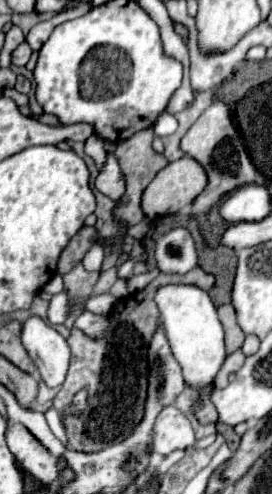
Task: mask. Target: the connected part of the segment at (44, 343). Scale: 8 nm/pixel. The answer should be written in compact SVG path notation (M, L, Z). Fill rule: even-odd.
M30 318L28 322L24 322L22 344L26 346L34 364L38 366L46 386L62 386L70 366L70 346L66 338L62 338L44 320Z

